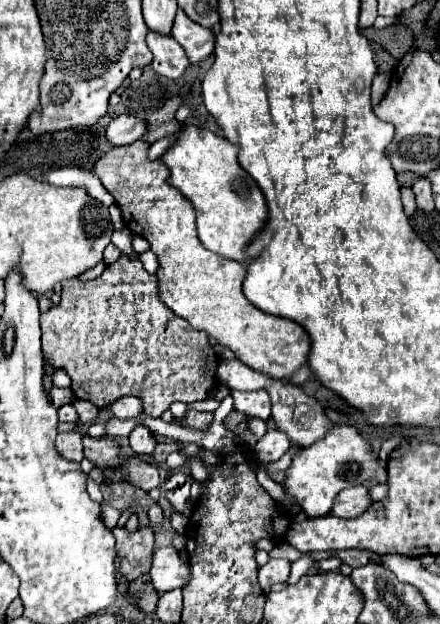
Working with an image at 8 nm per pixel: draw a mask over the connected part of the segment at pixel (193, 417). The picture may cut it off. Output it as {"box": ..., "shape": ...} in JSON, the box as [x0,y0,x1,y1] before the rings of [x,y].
{"box":[184,410,212,430],"shape":[[[190,410],[190,412],[188,412],[188,418],[184,420],[184,424],[186,424],[186,426],[190,426],[190,428],[206,430],[206,428],[208,428],[208,424],[210,424],[210,420],[212,420],[212,414]]]}

